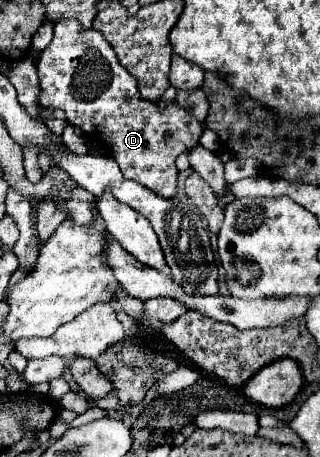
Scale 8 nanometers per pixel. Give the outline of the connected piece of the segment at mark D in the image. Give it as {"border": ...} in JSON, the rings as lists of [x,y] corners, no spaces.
{"border":[[[61,19],[55,23],[55,35],[49,47],[43,49],[37,71],[41,81],[41,107],[63,109],[71,125],[101,139],[125,177],[137,179],[165,199],[175,195],[175,159],[199,143],[203,133],[203,125],[195,117],[175,101],[159,109],[157,103],[141,99],[135,77],[119,65],[111,43],[95,29],[81,29],[77,19]]]}

